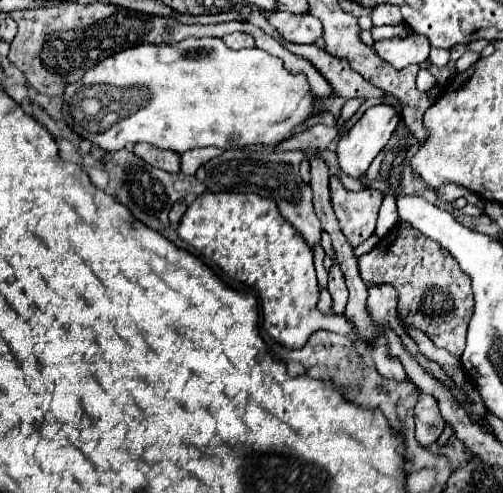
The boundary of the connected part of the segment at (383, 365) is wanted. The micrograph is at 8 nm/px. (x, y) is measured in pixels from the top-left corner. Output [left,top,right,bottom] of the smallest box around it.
[369,337,409,381]

